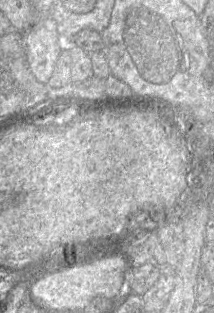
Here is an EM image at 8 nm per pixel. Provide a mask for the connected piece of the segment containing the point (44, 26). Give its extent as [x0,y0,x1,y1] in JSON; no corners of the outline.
[22,17,65,84]

